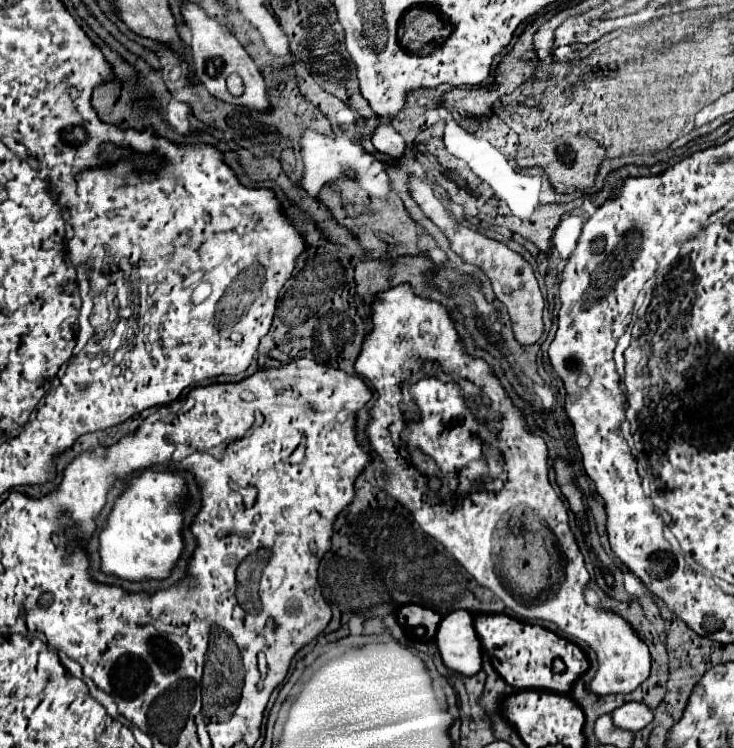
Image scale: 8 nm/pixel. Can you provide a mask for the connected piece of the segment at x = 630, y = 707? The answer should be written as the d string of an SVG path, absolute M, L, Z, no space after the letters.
M639 702L623 704L621 708L617 708L613 712L613 722L619 728L631 730L631 732L643 730L651 720L653 720L653 710L649 706L645 706L645 704L639 704Z

